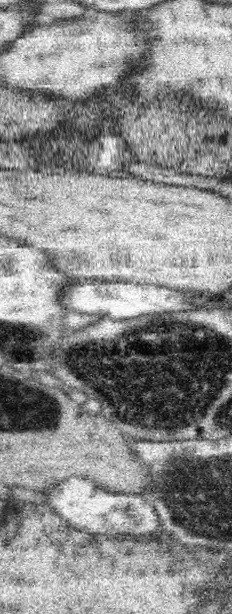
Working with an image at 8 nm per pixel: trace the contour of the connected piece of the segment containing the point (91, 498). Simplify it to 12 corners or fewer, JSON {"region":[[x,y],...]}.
{"region":[[70,477],[46,503],[88,533],[149,537],[161,523],[142,496]]}

